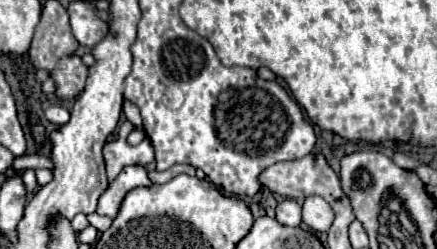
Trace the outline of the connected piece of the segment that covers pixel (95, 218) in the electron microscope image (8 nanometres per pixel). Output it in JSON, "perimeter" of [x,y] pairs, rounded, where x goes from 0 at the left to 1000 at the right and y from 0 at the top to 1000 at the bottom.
{"perimeter":[[[206,855],[206,863],[201,863],[201,888],[206,888],[206,904],[215,904],[229,936],[243,928],[243,920],[256,904],[256,880],[252,880],[252,871],[224,863],[224,855]]]}

